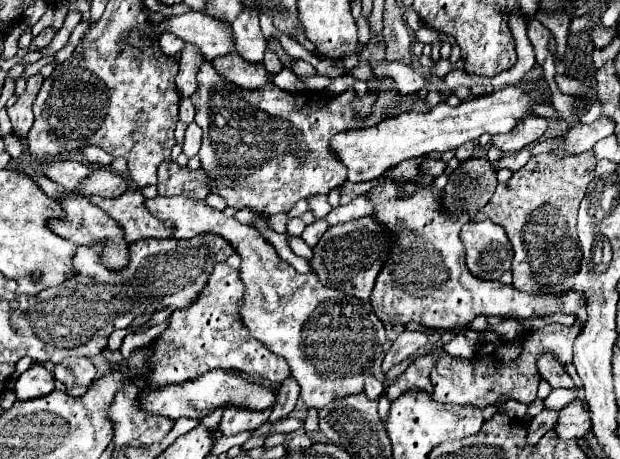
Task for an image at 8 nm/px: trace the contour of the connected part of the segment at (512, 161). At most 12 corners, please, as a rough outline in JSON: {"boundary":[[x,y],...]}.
{"boundary":[[523,149],[513,154],[504,154],[492,163],[498,171],[507,168],[519,170],[531,158],[530,151]]}

